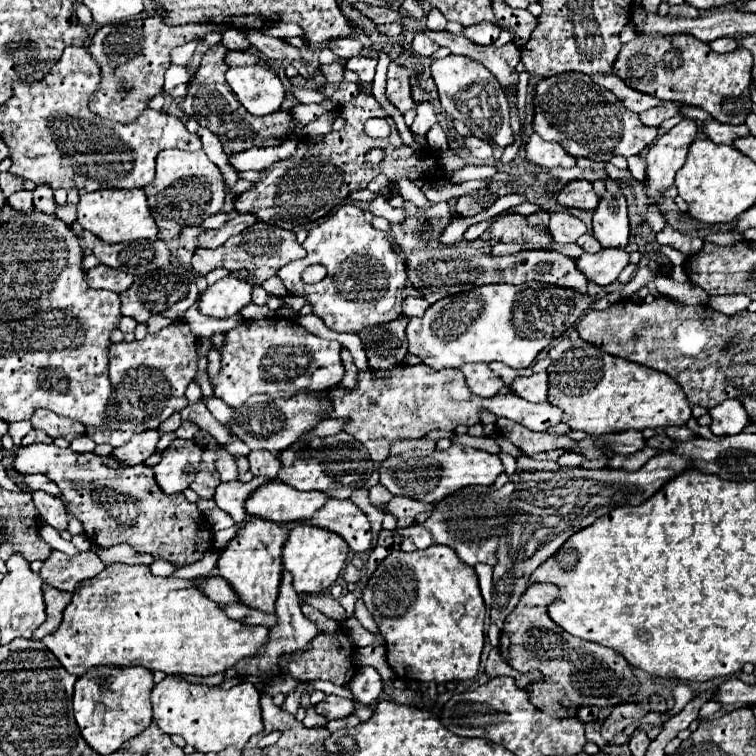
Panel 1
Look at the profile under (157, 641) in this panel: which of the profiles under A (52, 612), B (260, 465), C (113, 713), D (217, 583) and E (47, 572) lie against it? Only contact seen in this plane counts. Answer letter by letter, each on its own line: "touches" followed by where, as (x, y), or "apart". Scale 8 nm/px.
A: touches (61, 619)
B: apart
C: touches (117, 665)
D: touches (206, 594)
E: touches (88, 578)

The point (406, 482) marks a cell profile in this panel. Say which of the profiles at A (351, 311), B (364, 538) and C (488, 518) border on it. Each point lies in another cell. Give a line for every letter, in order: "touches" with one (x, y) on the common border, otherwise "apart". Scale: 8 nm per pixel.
A: apart
B: apart
C: touches (460, 488)

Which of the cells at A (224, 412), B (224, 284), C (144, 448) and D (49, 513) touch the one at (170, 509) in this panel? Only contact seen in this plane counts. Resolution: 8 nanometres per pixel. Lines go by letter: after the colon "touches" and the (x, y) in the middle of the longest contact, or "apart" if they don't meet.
A: apart
B: apart
C: touches (132, 465)
D: touches (64, 503)

